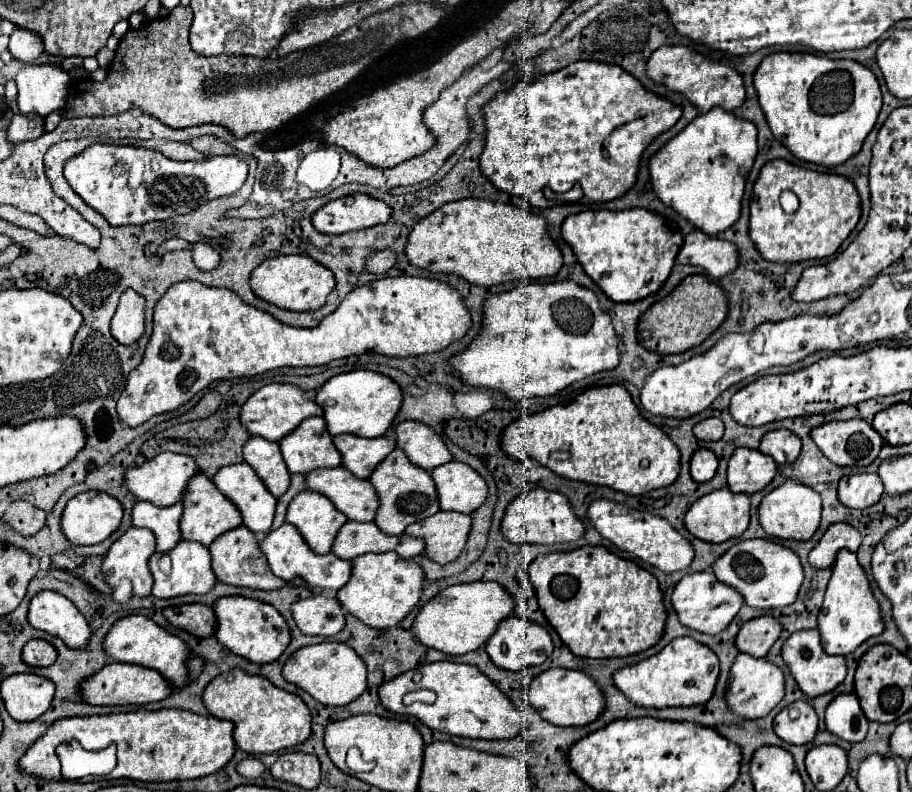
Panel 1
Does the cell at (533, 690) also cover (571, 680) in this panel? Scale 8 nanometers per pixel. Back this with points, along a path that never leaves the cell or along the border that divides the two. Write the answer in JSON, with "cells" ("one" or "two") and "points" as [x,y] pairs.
{"cells":"one","points":[[552,690]]}

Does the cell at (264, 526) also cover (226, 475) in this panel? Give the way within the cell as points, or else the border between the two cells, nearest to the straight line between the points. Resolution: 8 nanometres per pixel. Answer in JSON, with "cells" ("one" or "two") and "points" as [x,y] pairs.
{"cells":"one","points":[[244,508]]}

